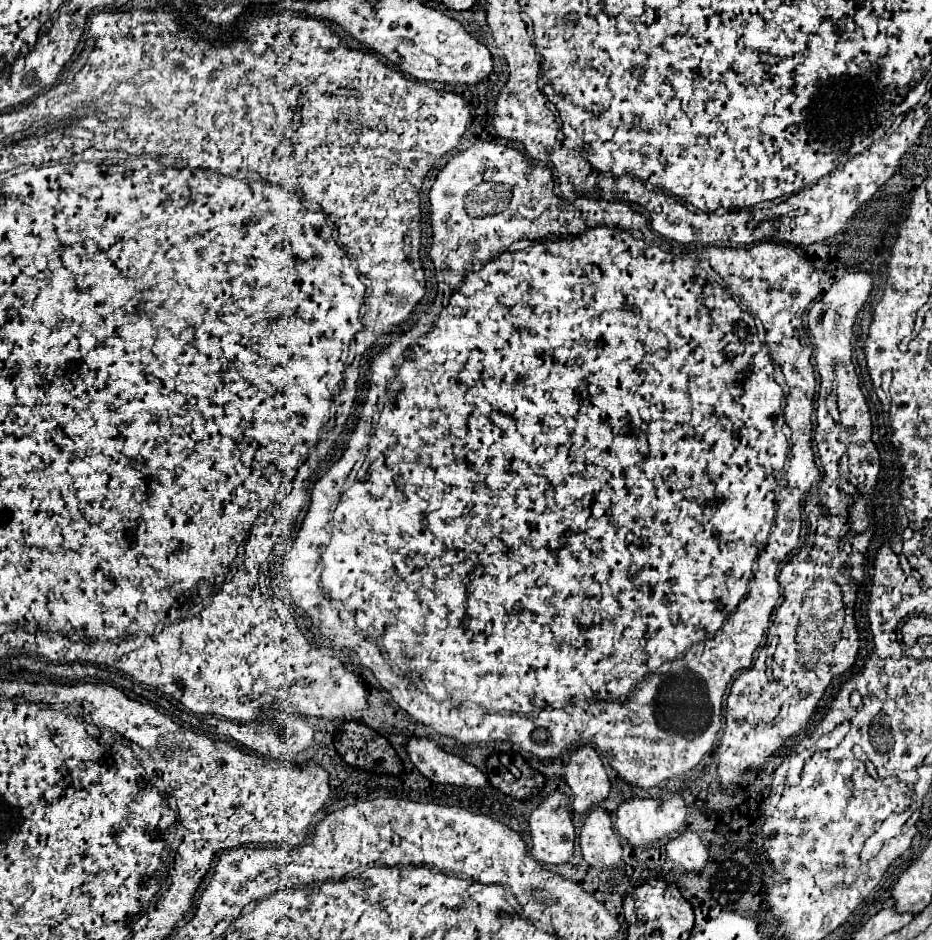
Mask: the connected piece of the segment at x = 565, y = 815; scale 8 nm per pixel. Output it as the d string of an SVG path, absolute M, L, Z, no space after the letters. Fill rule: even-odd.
M553 791L549 793L533 811L529 817L529 833L531 833L531 855L545 865L559 865L565 863L571 853L573 853L573 845L575 845L575 829L571 823L571 801L565 793L561 791Z

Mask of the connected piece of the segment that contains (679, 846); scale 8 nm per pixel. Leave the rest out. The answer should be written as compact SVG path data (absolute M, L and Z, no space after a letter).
M683 831L681 835L673 837L665 845L667 857L675 861L677 865L683 865L687 871L699 871L705 865L693 865L693 863L707 863L709 853L707 847L703 845L701 837L693 831Z

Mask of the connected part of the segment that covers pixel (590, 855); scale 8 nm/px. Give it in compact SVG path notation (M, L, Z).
M591 807L585 815L579 845L583 859L597 869L613 869L621 863L621 843L603 807Z

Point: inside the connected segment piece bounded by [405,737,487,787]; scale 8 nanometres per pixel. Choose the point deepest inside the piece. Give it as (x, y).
(440, 767)

